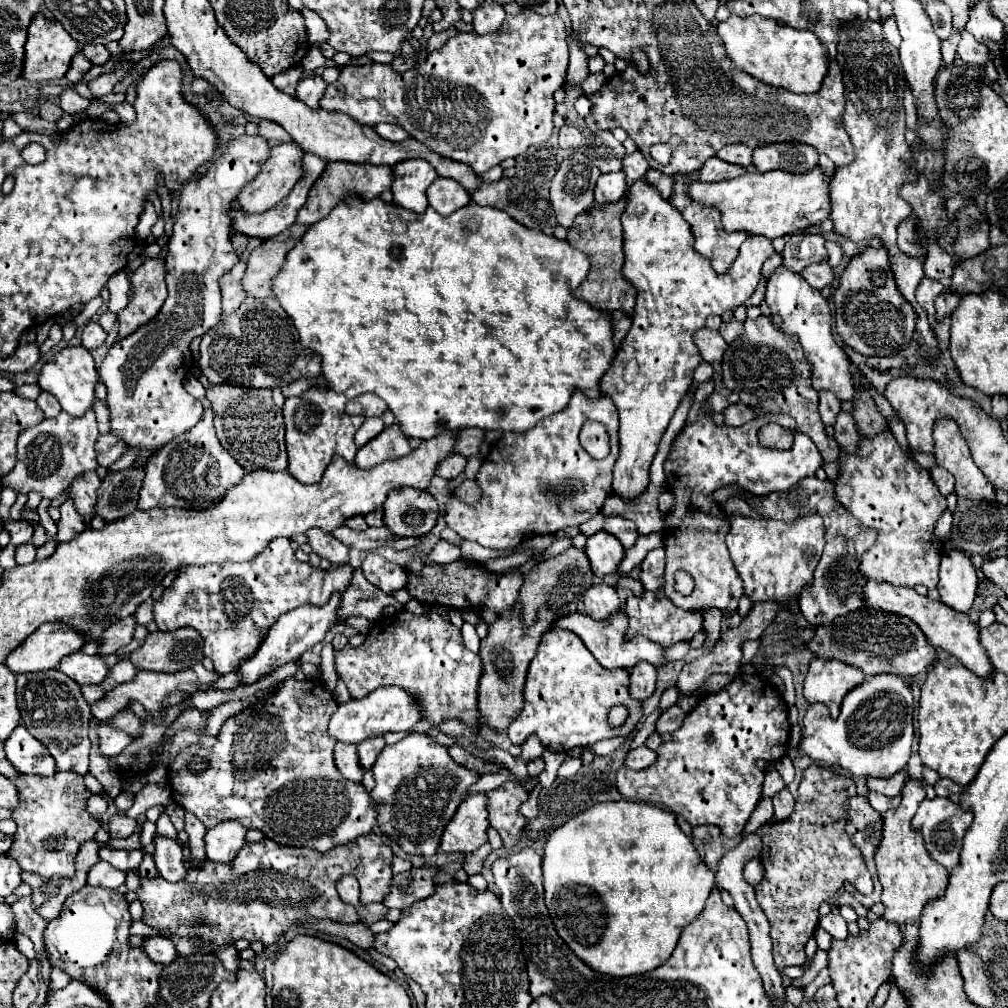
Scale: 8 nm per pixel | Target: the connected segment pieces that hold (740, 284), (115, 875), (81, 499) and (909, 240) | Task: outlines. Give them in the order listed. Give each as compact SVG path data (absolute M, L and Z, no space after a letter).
M643 178L633 182L623 198L625 210L621 214L621 224L623 224L623 252L625 252L625 262L623 262L623 276L633 288L637 290L637 302L633 310L633 324L631 330L621 344L619 352L615 354L611 368L605 372L605 376L599 382L599 388L605 396L609 396L617 410L619 410L619 458L613 468L613 490L619 494L625 502L637 498L649 482L649 466L653 462L653 456L657 452L659 440L673 418L679 402L687 394L691 382L693 382L693 372L701 364L701 354L693 342L693 334L705 326L705 320L713 314L723 314L723 312L733 312L737 306L741 306L757 288L759 278L761 278L761 266L767 258L771 258L777 250L773 248L771 240L761 238L761 236L749 236L739 250L739 256L731 264L731 268L725 274L717 274L709 260L697 250L693 250L693 232L689 230L689 224L681 218L681 212L671 206L669 200L661 198L659 190L645 182Z
M97 862L89 870L89 886L99 886L99 888L119 888L125 882L125 872L119 868L113 868L109 862Z
M85 472L85 476L79 476L73 488L69 490L69 496L75 502L75 508L81 516L95 516L93 506L97 504L97 490L99 490L99 476L95 472Z
M907 218L897 228L897 246L907 256L923 256L925 248L915 246L913 240L915 240L915 218Z

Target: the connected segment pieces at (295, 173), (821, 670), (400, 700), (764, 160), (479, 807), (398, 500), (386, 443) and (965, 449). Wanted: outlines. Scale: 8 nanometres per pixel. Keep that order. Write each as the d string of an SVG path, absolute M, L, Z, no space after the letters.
M289 142L289 144L279 144L271 150L271 156L269 160L265 162L265 166L261 168L261 172L257 174L257 178L253 182L249 182L241 194L237 196L237 202L241 206L241 210L245 214L263 214L267 212L269 208L273 208L277 202L281 202L293 188L293 184L303 176L303 168L301 168L301 154L303 150L295 144L295 142Z
M813 656L809 664L809 674L805 676L805 698L807 702L821 702L829 708L831 714L839 714L843 696L859 686L865 680L865 674L853 666L845 666L833 658Z
M385 686L377 688L361 700L339 704L329 722L329 734L339 742L359 744L369 736L381 736L385 732L409 732L419 720L423 720L423 710L415 704L415 698L397 686Z
M777 142L765 144L753 150L753 166L759 172L769 170L787 170L787 172L805 172L817 166L819 154L813 146L799 142Z
M485 792L469 794L449 826L441 836L441 852L465 852L471 854L487 842L485 830L489 828L489 812L485 806Z
M399 488L387 494L383 504L385 526L395 536L429 534L437 522L439 506L427 490Z
M393 424L387 426L377 438L367 442L363 448L357 450L355 464L361 468L371 468L377 466L385 460L393 460L399 456L405 456L411 452L411 440L401 434L401 426Z
M937 420L933 428L933 440L937 466L955 476L955 494L959 498L995 500L995 488L973 462L969 446L953 420Z

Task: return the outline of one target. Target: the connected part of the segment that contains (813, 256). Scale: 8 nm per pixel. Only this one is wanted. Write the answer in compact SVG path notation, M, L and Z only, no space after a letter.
M791 234L785 238L785 250L781 252L783 264L793 270L801 272L803 268L827 260L827 250L823 246L825 238L821 234Z

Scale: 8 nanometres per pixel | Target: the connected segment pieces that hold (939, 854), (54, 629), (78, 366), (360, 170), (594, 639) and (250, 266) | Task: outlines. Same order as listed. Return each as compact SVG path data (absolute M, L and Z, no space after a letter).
M925 798L919 804L917 814L913 816L913 828L923 830L923 840L925 840L925 848L927 852L947 870L951 870L953 866L959 864L959 850L961 850L961 840L963 834L967 830L967 826L971 824L973 814L969 814L969 810L961 810L959 804L951 802L951 798Z
M49 622L41 626L33 638L27 638L25 644L17 646L17 650L5 660L5 666L9 666L13 674L51 670L63 656L77 652L83 644L85 640L69 630L69 626Z
M77 346L77 348L63 348L61 352L57 352L53 356L51 362L47 362L39 374L39 386L41 390L53 394L61 408L67 412L67 414L73 414L73 416L81 416L85 414L85 410L89 410L93 406L93 400L95 400L95 386L99 384L99 374L97 374L97 368L95 368L95 362L91 358L91 354L83 348L83 346Z
M327 162L325 172L317 178L315 186L309 190L309 198L305 204L311 204L311 224L319 222L329 210L343 198L347 192L357 192L363 198L375 198L383 190L391 188L393 184L393 170L391 166L373 166L373 164L353 164L353 162Z
M573 612L573 614L567 614L565 618L557 618L557 622L553 622L551 628L557 628L557 630L569 630L573 634L577 634L583 644L587 646L587 650L595 656L595 660L607 668L607 670L613 670L613 668L633 668L637 662L645 660L649 664L653 664L655 668L663 666L665 664L665 650L663 646L655 646L655 642L649 642L647 638L633 638L633 640L625 640L625 630L627 630L627 618L625 618L625 612L619 612L619 614L613 614L613 620L591 620L587 614L581 614L581 612Z
M293 224L289 230L273 236L265 244L257 246L247 260L247 270L243 278L245 292L257 300L265 300L271 296L271 278L281 270L285 254L293 248L293 244L305 234L309 226Z

